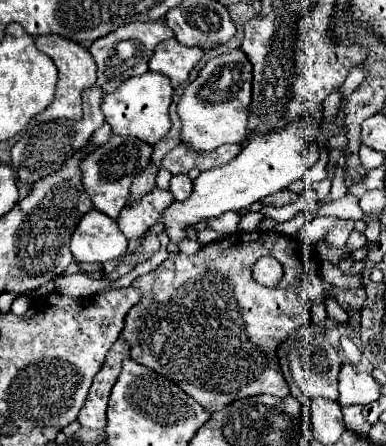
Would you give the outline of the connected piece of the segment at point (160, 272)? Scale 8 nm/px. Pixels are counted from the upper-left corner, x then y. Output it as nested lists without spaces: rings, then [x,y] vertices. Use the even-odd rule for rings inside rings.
[[[254,231],[254,233],[234,233],[234,235],[230,235],[230,237],[224,237],[224,239],[216,241],[216,243],[210,243],[210,245],[202,247],[200,253],[194,255],[194,257],[188,257],[188,255],[184,255],[184,253],[170,255],[156,271],[138,277],[138,279],[132,283],[132,287],[136,287],[136,289],[140,291],[140,301],[128,311],[128,315],[126,315],[126,319],[124,319],[126,325],[124,325],[124,329],[122,329],[122,337],[130,343],[130,357],[132,357],[136,363],[146,365],[146,367],[154,369],[156,373],[160,373],[160,375],[172,379],[176,385],[180,385],[180,387],[184,389],[184,393],[188,393],[192,399],[196,399],[196,401],[198,401],[206,411],[210,411],[210,413],[220,411],[222,407],[226,407],[226,405],[232,403],[234,399],[242,399],[242,397],[264,395],[264,393],[274,395],[274,397],[280,397],[280,399],[288,397],[288,395],[290,395],[290,389],[288,389],[288,385],[286,385],[286,381],[284,381],[284,377],[282,377],[282,369],[280,369],[278,357],[276,357],[276,347],[278,347],[288,335],[294,335],[296,329],[298,329],[300,325],[304,325],[304,323],[310,321],[310,301],[324,303],[326,295],[332,293],[332,297],[334,297],[342,307],[356,307],[356,309],[360,309],[362,303],[364,303],[364,299],[366,299],[366,293],[364,293],[362,287],[356,287],[356,289],[340,289],[340,287],[332,287],[332,285],[328,285],[328,283],[322,281],[322,277],[318,275],[320,259],[318,259],[318,255],[316,255],[314,245],[312,245],[312,265],[306,265],[306,263],[304,263],[304,255],[302,255],[302,253],[288,253],[288,251],[302,251],[302,249],[300,249],[300,245],[298,245],[296,241],[292,241],[292,239],[284,237],[284,235],[270,233],[270,231],[266,231],[266,233],[264,233],[264,231]],[[262,255],[272,255],[272,257],[276,257],[276,259],[280,261],[280,265],[284,267],[284,277],[282,277],[282,281],[280,281],[274,289],[268,289],[268,287],[264,287],[264,285],[260,285],[260,283],[256,283],[256,281],[252,279],[252,267],[254,267],[256,259],[260,259]]]

